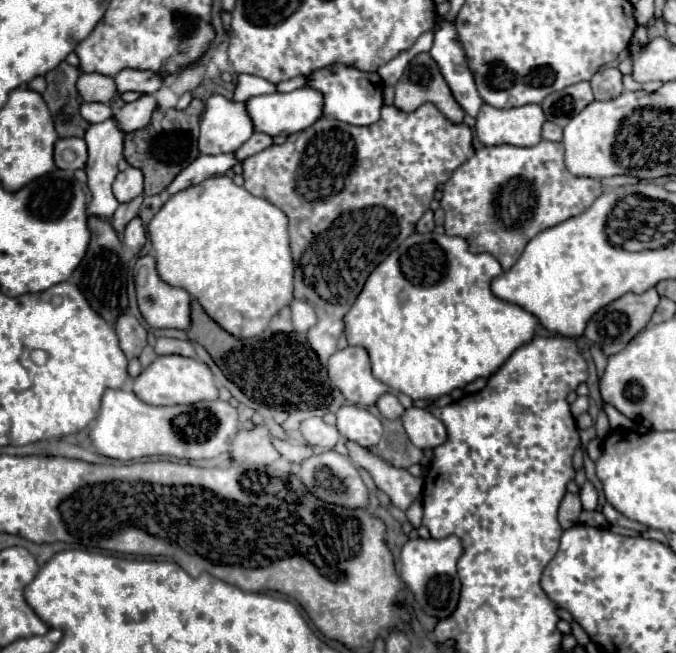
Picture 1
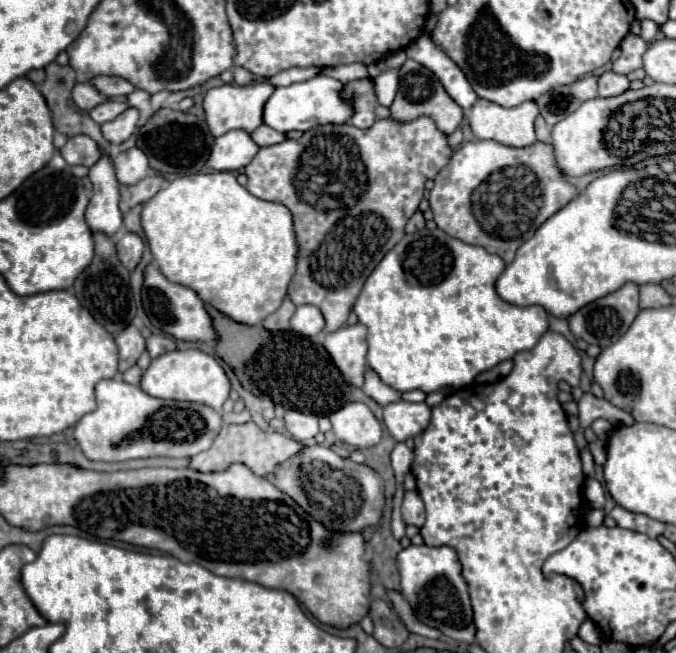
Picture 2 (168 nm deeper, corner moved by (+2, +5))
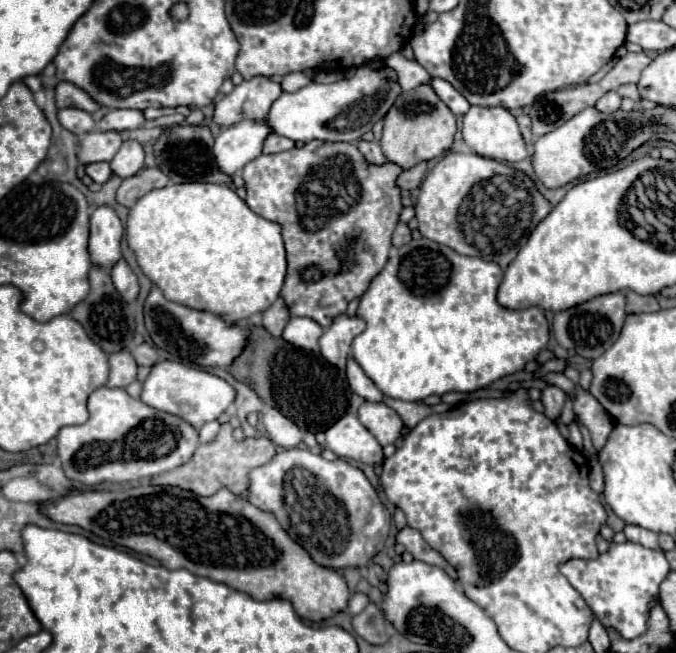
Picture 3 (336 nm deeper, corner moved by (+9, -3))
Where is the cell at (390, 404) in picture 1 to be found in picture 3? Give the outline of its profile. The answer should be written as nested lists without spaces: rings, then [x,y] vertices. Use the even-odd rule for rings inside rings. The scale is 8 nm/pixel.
[[[349,357],[347,361],[347,381],[353,393],[357,393],[359,397],[363,397],[365,401],[371,403],[383,403],[383,393],[377,389],[377,385],[363,373],[363,369]]]

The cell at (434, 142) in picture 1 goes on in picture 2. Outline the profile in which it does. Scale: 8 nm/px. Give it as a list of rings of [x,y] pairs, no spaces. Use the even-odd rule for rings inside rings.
[[[418,117],[410,123],[380,119],[370,131],[362,131],[348,123],[314,127],[300,139],[286,139],[284,143],[262,147],[248,163],[246,189],[258,199],[286,205],[294,215],[300,251],[296,275],[288,285],[288,297],[294,305],[316,305],[326,319],[324,333],[338,331],[338,327],[346,325],[364,281],[380,259],[404,237],[404,227],[418,209],[426,179],[432,179],[446,167],[450,155],[452,149],[446,143],[446,135],[438,131],[430,117]],[[354,155],[360,155],[364,169],[354,169]]]

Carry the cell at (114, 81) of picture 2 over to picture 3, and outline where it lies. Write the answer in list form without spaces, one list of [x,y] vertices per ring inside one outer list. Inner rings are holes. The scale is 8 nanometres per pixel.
[[[57,83],[55,87],[55,97],[57,97],[57,107],[77,107],[89,113],[95,113],[99,109],[99,103],[95,103],[95,99],[91,99],[91,95],[87,95],[87,91],[83,91],[81,87],[75,87],[73,83]]]

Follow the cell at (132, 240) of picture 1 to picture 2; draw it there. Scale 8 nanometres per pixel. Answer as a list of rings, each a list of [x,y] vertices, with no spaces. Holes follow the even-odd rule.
[[[126,233],[118,241],[116,251],[118,251],[120,263],[132,273],[136,269],[136,265],[140,263],[140,257],[142,257],[142,251],[144,251],[144,243],[142,243],[142,239],[136,233]]]

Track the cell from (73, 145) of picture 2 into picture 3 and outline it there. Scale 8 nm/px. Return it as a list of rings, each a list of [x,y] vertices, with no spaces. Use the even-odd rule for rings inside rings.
[[[91,163],[91,167],[85,167],[85,173],[95,181],[95,183],[105,183],[111,177],[109,163]]]

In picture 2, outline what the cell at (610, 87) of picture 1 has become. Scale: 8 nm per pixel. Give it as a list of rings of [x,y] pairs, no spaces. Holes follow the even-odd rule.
[[[606,71],[600,75],[600,83],[598,83],[598,95],[600,97],[616,97],[624,91],[628,91],[630,81],[626,75],[618,75],[614,71]]]

